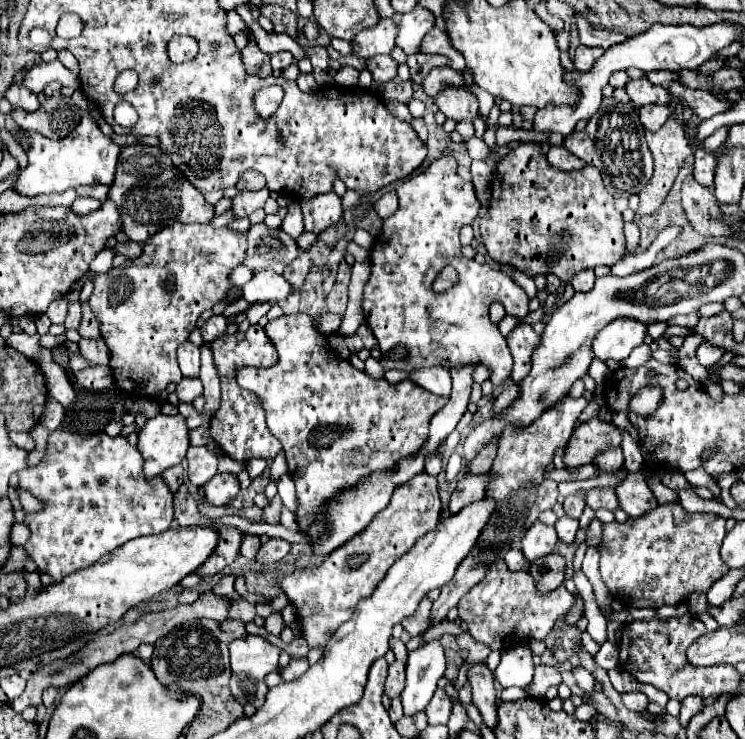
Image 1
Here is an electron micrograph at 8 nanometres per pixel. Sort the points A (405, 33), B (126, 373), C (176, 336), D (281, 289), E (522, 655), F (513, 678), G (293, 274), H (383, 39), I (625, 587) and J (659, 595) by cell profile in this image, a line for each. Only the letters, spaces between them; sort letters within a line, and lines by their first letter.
A
B C
D
E F
G
H
I J

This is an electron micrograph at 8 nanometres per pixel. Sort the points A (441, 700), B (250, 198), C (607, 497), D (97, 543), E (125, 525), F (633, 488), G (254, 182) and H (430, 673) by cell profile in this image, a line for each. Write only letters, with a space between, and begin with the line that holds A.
A
B
C
D E
F
G
H

